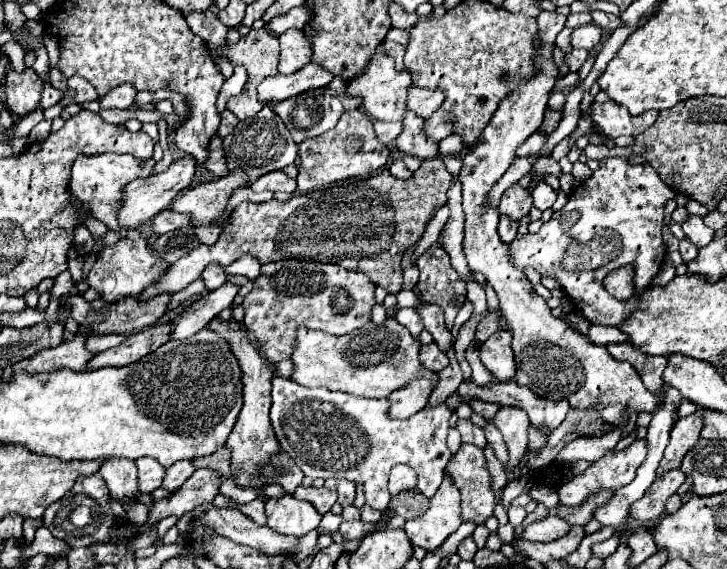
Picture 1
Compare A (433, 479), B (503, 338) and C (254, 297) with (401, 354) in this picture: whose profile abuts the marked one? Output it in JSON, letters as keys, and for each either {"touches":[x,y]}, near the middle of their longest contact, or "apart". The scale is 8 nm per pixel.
{"A":{"touches":[336,390]},"B":"apart","C":{"touches":[322,331]}}

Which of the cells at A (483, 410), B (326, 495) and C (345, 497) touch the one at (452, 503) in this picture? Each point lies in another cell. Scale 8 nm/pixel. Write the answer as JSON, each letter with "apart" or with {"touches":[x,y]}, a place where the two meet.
{"A":"apart","B":"apart","C":"apart"}

